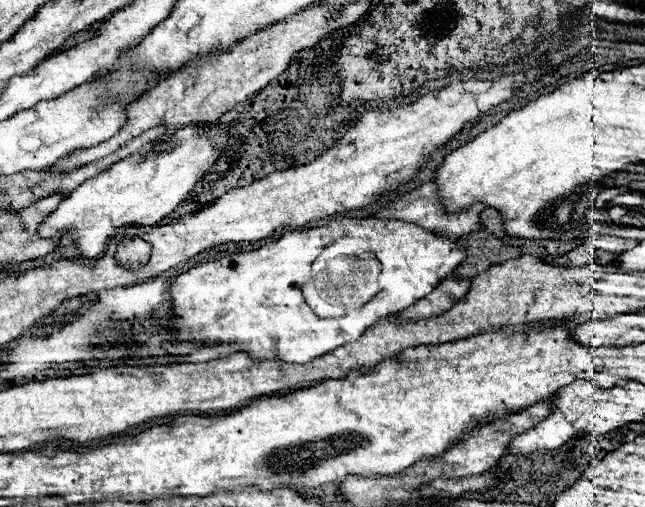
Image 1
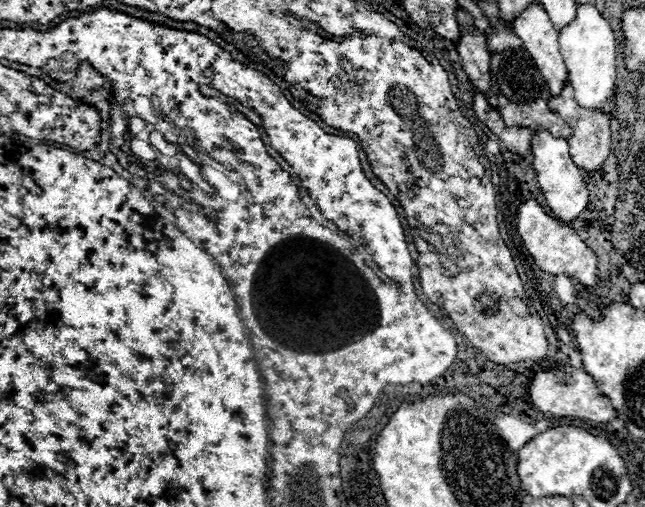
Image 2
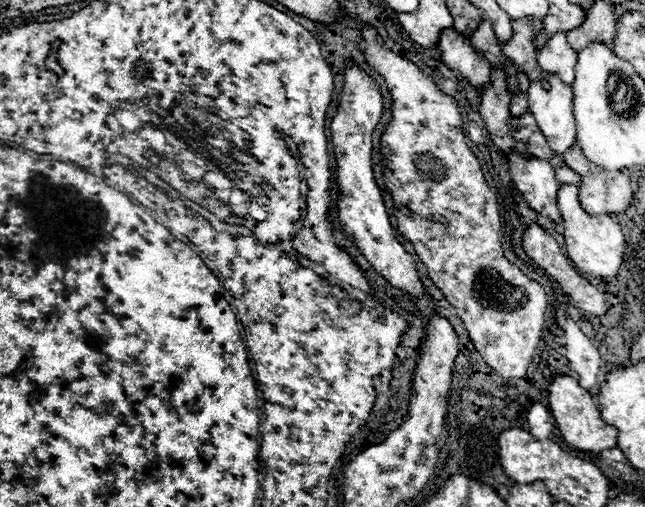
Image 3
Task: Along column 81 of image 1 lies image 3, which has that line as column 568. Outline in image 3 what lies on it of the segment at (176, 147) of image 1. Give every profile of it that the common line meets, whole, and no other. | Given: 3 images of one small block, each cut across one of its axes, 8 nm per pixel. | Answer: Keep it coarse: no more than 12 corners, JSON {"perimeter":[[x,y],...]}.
{"perimeter":[[562,184],[566,256],[594,278],[616,278],[626,244],[612,216],[588,216]]}

